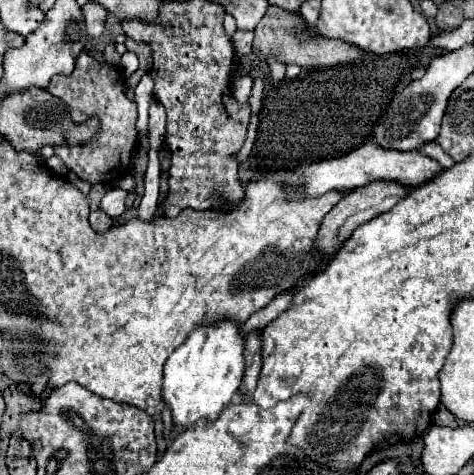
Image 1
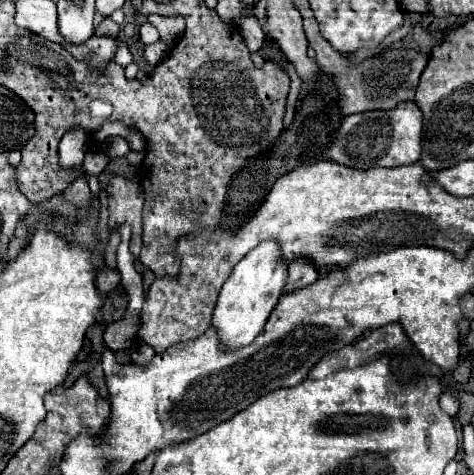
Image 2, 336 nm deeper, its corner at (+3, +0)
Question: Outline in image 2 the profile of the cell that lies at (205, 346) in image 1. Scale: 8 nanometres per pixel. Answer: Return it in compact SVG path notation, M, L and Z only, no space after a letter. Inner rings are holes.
M262 241L234 267L230 279L220 289L212 317L212 327L218 331L224 347L238 349L250 345L256 339L280 299L286 279L288 265L282 257L278 241Z

